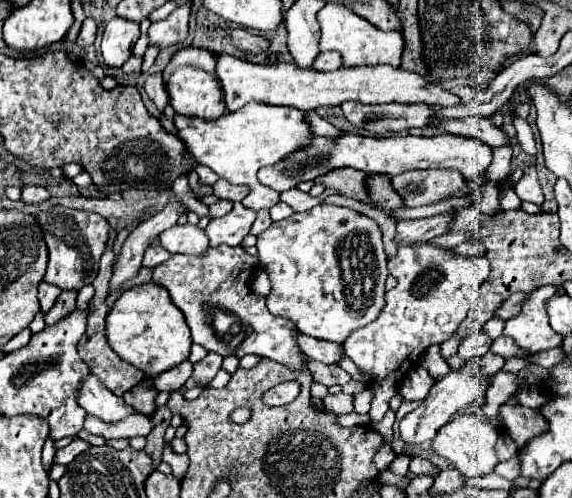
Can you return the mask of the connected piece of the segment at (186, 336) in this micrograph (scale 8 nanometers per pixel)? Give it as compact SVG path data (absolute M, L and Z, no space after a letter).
M153 282L125 290L107 316L107 340L121 360L133 364L145 376L165 372L189 358L191 332L183 312L173 304L169 292Z

